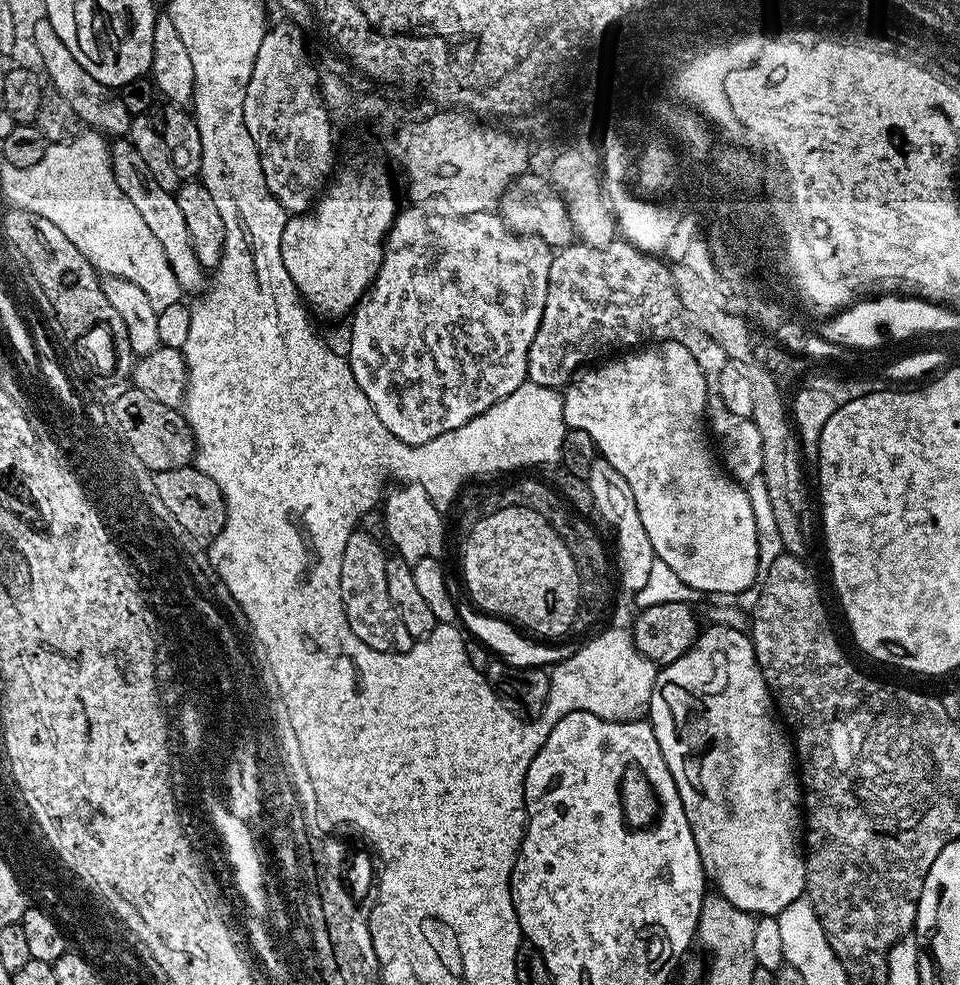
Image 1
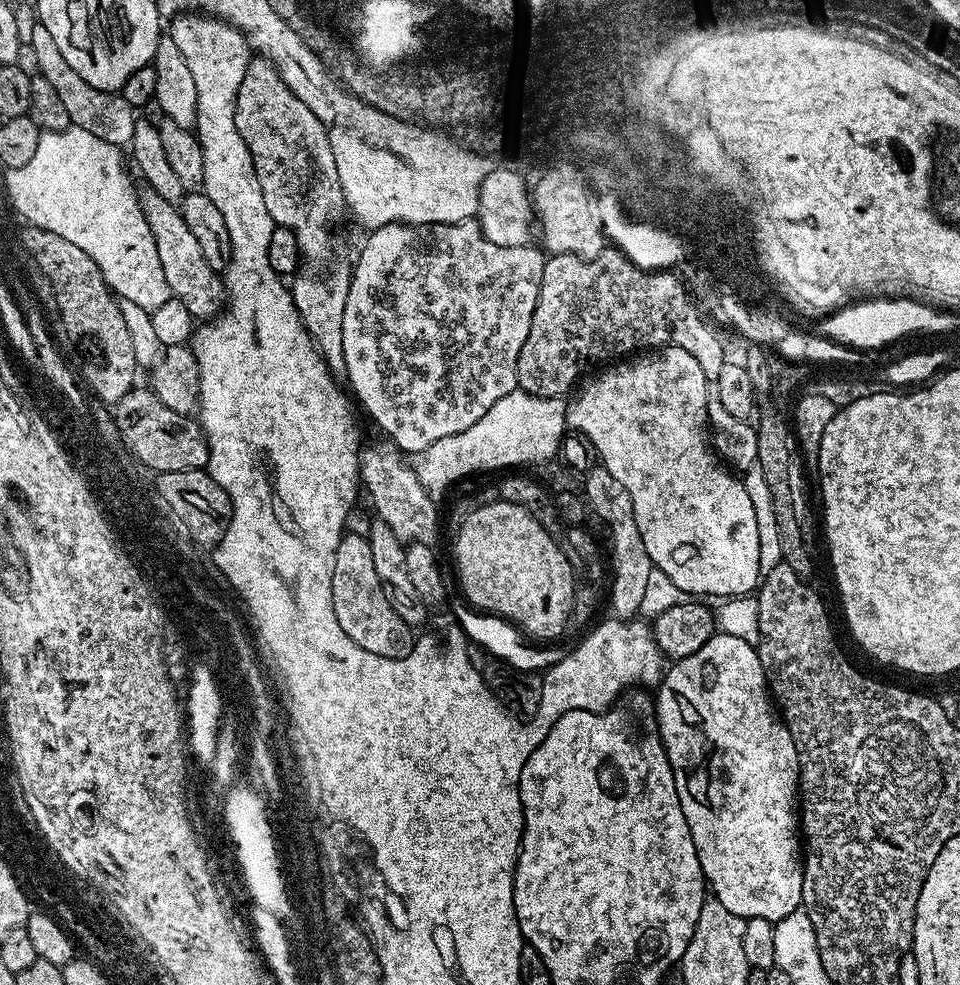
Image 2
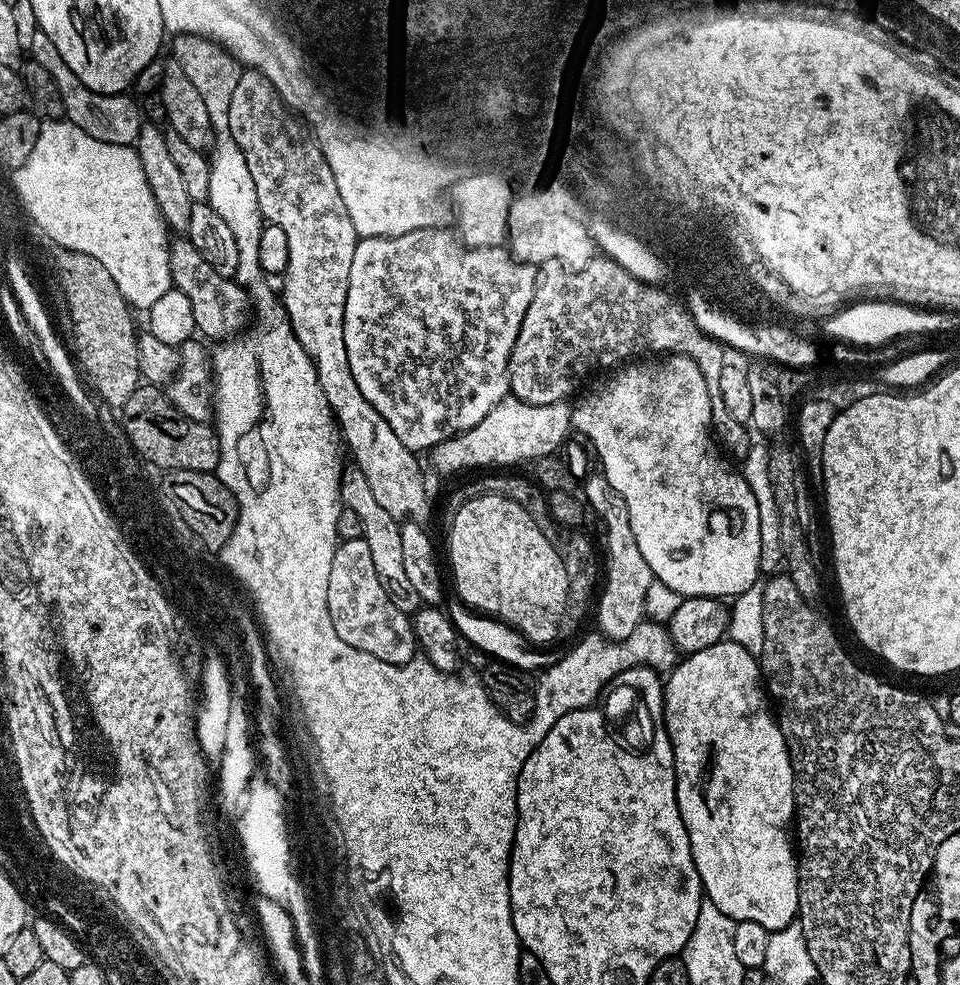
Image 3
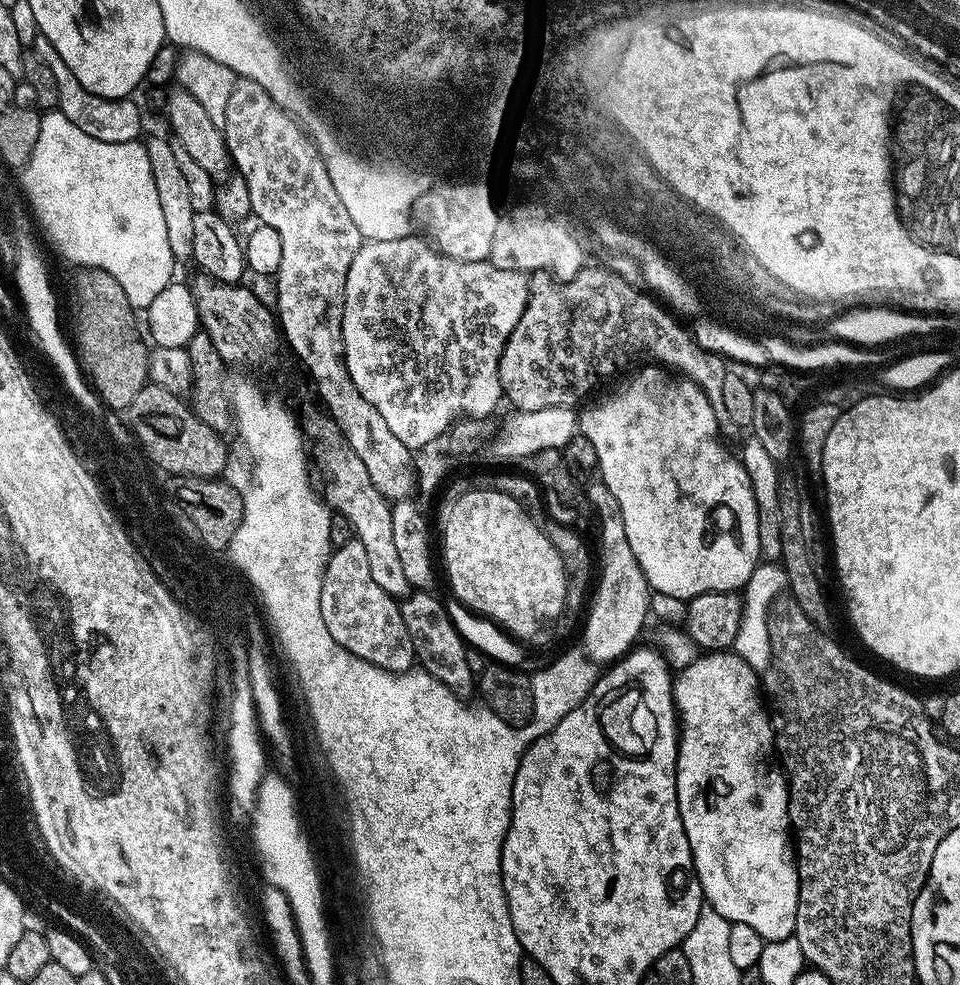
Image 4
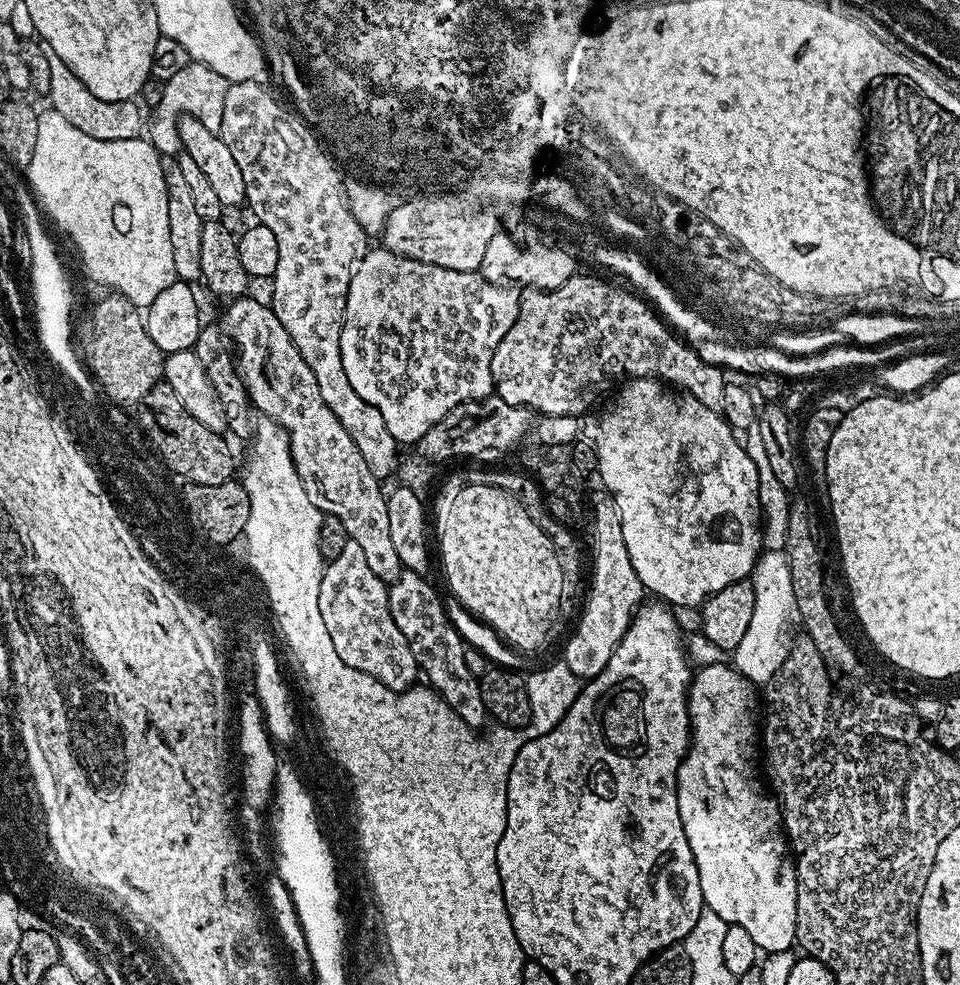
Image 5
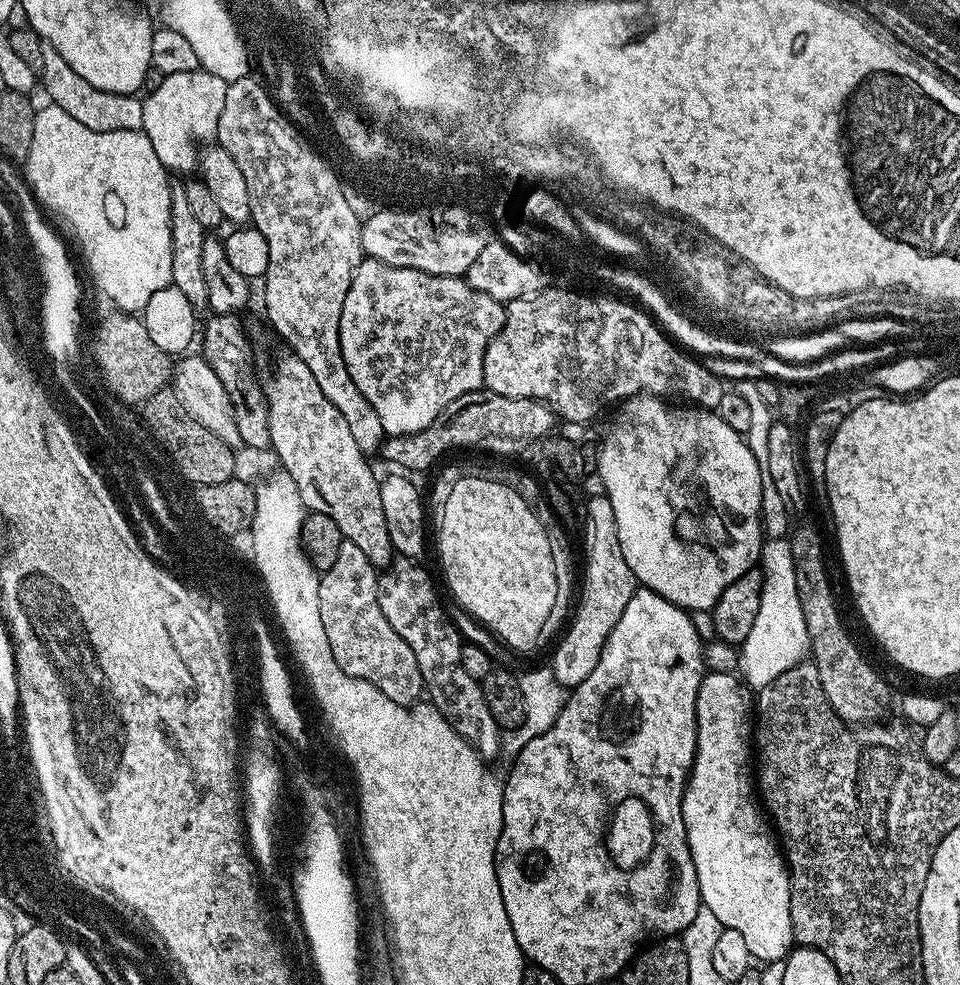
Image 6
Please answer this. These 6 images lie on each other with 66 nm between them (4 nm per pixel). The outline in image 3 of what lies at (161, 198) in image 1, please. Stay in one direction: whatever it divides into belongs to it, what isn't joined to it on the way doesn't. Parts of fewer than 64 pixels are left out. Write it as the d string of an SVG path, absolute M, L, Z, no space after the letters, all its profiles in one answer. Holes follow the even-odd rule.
M173 239L168 253L172 283L182 294L186 294L186 298L190 298L197 333L201 337L213 336L216 342L239 337L250 324L248 289L243 284L237 284L233 277L218 274L218 270L214 270L214 266L210 266L210 262L198 254L191 239Z

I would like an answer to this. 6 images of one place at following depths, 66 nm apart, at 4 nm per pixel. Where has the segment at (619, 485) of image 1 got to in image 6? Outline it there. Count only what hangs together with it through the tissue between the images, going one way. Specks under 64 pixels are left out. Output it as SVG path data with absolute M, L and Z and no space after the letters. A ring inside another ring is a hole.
M603 494L589 495L586 500L586 515L582 529L584 536L584 572L582 568L582 587L580 605L576 608L576 617L568 628L568 633L560 640L556 653L552 656L550 667L559 687L571 690L590 678L590 670L598 666L598 660L604 649L608 635L622 618L626 602L630 602L638 585L632 575L626 558L622 558L622 546L618 546L618 526L614 518L614 506L610 506L608 497Z

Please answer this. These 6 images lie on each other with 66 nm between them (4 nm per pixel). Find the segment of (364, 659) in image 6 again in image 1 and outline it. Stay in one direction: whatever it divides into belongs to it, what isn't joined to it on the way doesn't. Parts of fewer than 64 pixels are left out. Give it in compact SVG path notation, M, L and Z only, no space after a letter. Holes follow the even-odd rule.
M359 530L353 532L346 542L340 575L342 606L346 610L350 630L362 638L366 646L379 652L405 652L412 648L414 641L398 610L394 610L394 602L390 602L390 594L386 590L386 551L383 547L385 545L381 541Z

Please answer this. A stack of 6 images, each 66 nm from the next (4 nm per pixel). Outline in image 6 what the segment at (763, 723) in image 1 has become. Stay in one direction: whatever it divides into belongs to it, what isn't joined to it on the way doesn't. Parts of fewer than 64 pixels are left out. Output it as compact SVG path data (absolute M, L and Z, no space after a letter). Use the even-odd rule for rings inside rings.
M708 672L698 686L696 757L692 760L692 771L684 785L682 814L703 907L714 910L714 918L718 918L724 928L738 930L738 934L742 934L742 942L746 942L753 961L780 962L794 947L790 922L792 877L781 845L754 795L754 768L750 763L753 736L754 696L748 685L736 672Z

